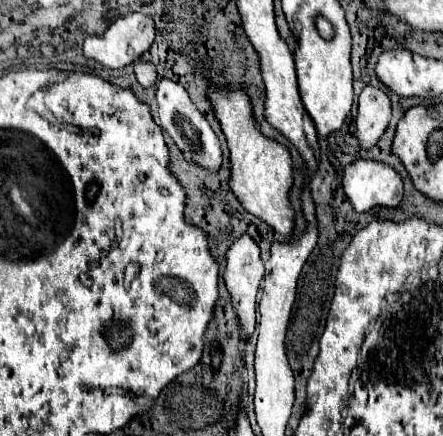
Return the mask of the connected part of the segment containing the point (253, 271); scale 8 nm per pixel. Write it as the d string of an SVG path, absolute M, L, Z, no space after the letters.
M240 237L226 255L224 281L232 295L234 309L242 325L242 337L248 339L256 323L256 293L264 277L264 263L258 245L248 237Z

